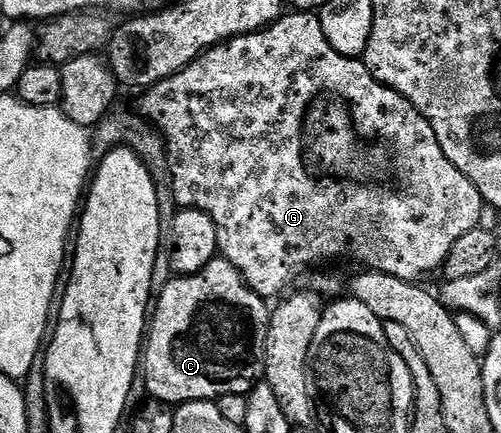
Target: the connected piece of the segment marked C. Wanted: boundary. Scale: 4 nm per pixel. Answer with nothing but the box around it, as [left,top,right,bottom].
[143,259,271,407]

